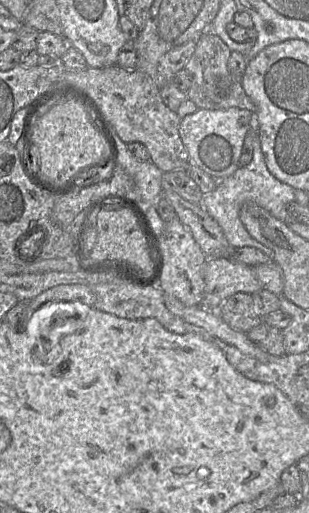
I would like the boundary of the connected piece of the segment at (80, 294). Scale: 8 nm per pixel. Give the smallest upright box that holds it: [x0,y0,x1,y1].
[29,284,96,315]

